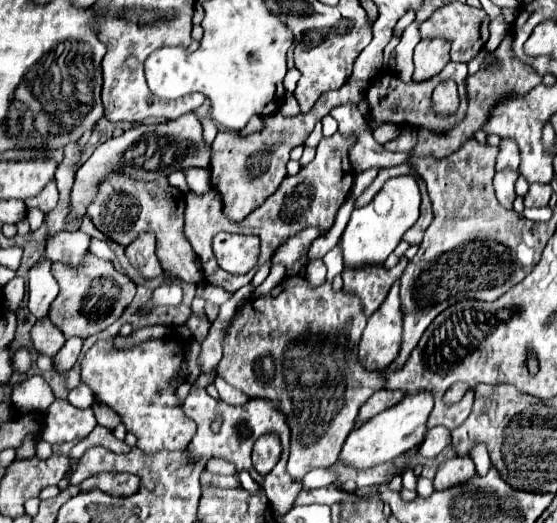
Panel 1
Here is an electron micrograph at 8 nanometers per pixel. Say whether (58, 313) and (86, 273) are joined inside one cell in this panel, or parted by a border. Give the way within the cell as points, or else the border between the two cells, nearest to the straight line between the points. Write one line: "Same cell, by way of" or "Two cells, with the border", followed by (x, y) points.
Same cell, by way of (75, 295)

